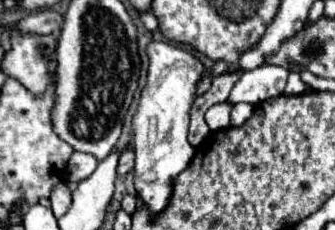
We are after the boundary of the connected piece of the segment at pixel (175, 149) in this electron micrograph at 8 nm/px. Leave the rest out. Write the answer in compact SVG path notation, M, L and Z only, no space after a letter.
M148 44L148 84L142 90L138 112L134 116L134 186L142 196L150 212L160 212L166 208L172 194L172 180L188 168L194 158L194 148L188 142L190 106L196 98L196 84L204 76L204 66L186 50L166 44Z

